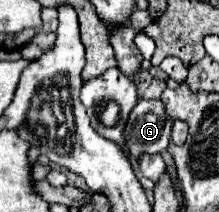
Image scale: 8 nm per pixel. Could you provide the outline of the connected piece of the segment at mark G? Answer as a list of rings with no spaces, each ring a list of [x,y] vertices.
[[[160,98],[140,100],[136,108],[130,112],[128,124],[124,128],[126,146],[132,152],[132,158],[138,160],[142,152],[164,152],[170,144],[172,122],[174,120],[168,116]]]

